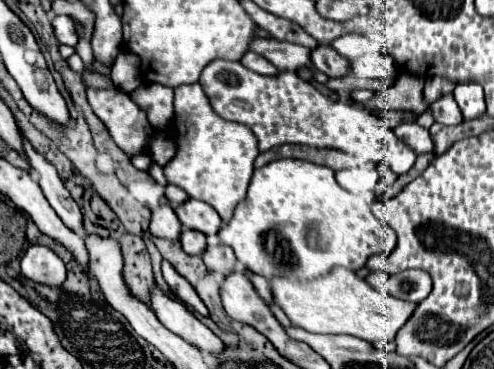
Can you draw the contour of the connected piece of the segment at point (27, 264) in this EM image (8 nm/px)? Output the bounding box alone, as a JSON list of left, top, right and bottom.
[20,245,66,287]

